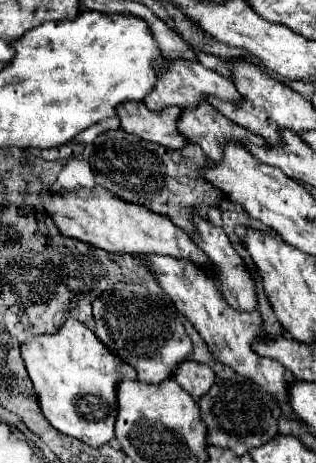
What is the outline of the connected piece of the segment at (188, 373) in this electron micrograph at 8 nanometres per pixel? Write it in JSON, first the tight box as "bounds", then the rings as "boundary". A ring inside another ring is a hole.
{"bounds":[173,360,215,398],"boundary":[[[185,360],[173,372],[173,380],[191,394],[191,398],[199,398],[201,394],[209,392],[209,386],[215,382],[215,374],[207,364],[199,364],[193,360]]]}

